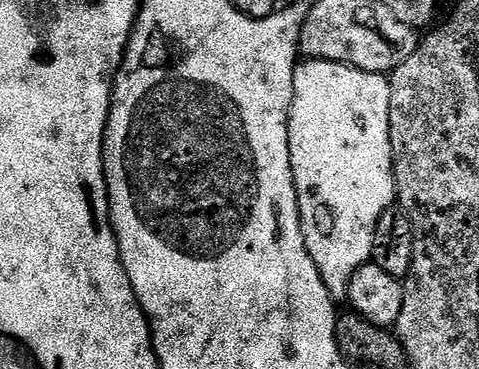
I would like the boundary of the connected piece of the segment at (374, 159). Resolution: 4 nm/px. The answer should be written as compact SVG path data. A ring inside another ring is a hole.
M303 60L293 76L293 104L289 120L289 156L299 201L299 219L303 225L305 248L325 280L331 297L347 298L351 277L371 262L373 232L377 220L396 201L395 173L389 140L390 81L384 75L370 74L345 64Z

